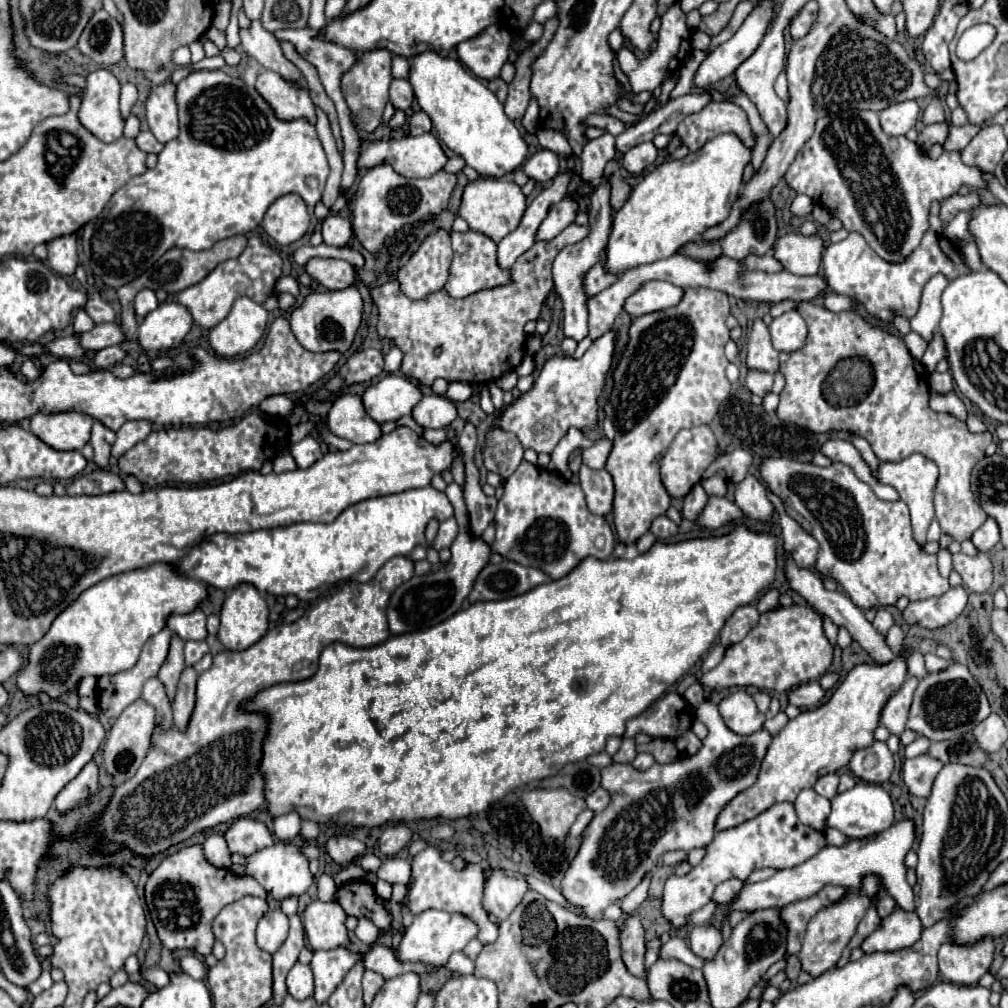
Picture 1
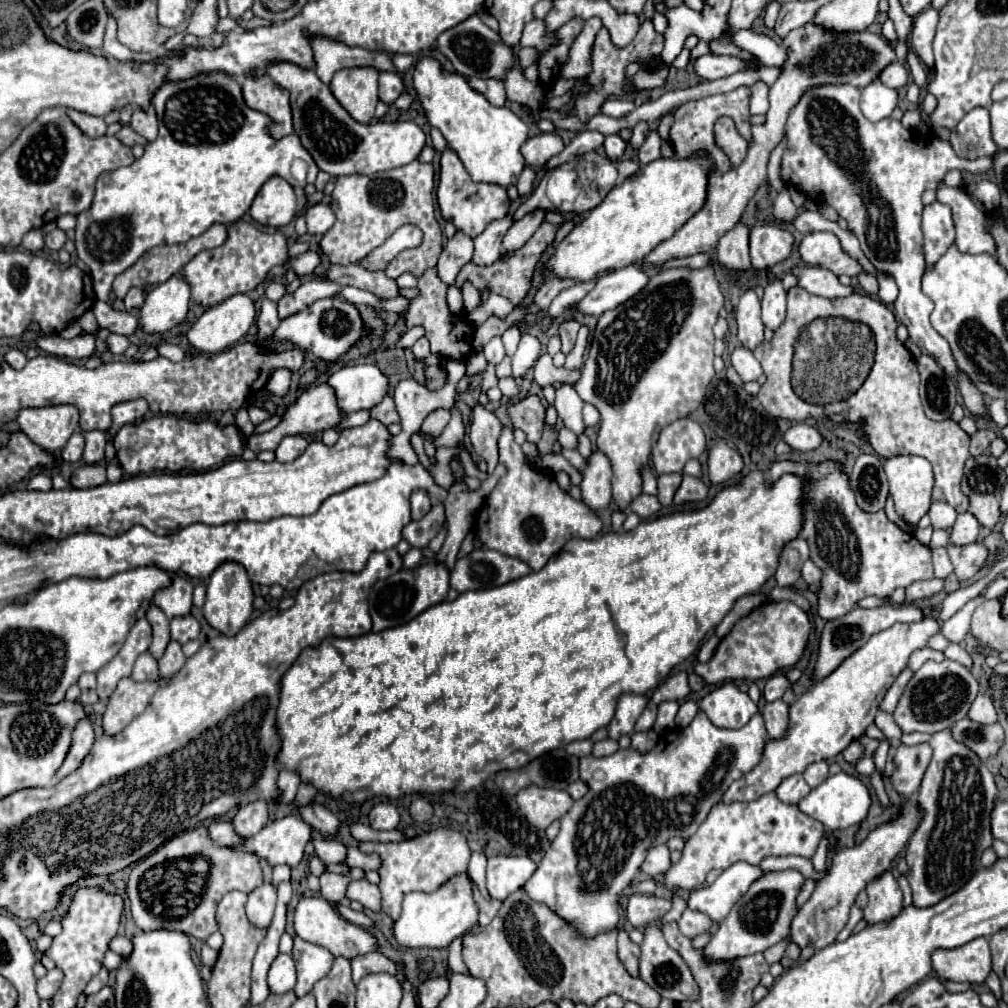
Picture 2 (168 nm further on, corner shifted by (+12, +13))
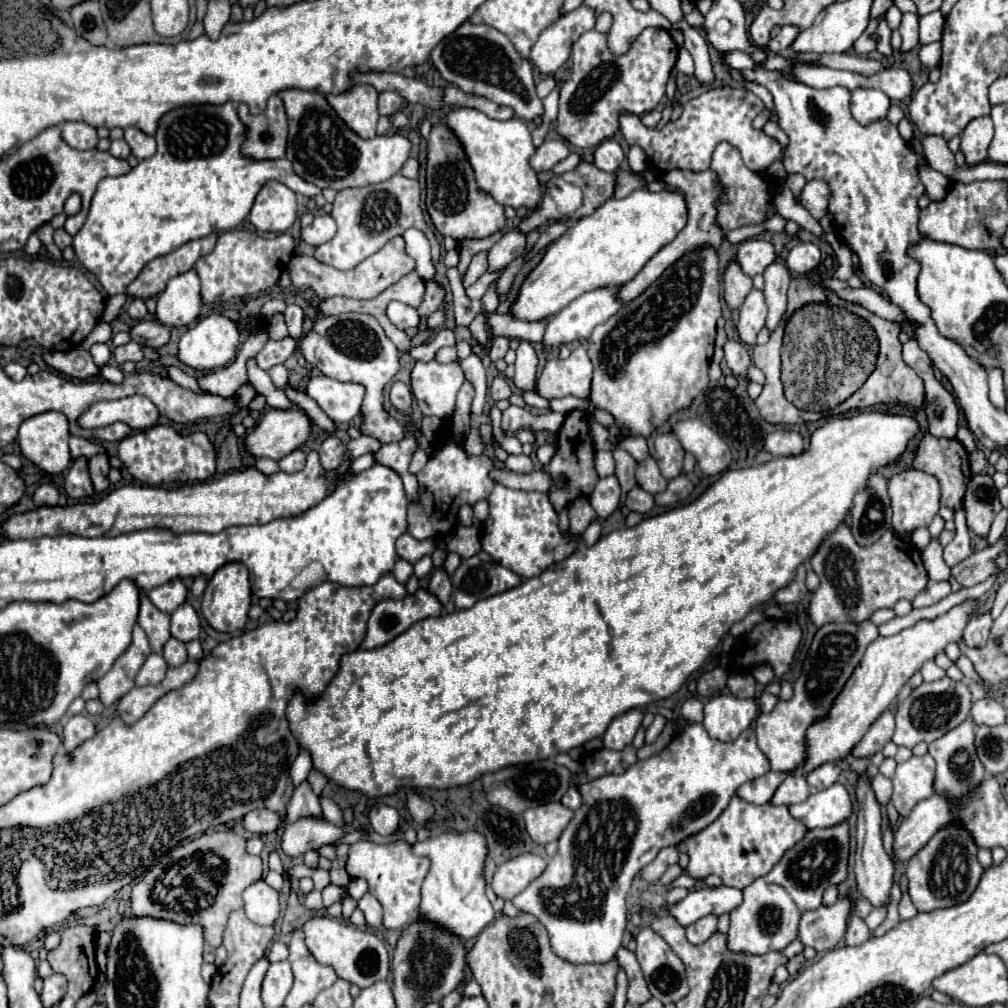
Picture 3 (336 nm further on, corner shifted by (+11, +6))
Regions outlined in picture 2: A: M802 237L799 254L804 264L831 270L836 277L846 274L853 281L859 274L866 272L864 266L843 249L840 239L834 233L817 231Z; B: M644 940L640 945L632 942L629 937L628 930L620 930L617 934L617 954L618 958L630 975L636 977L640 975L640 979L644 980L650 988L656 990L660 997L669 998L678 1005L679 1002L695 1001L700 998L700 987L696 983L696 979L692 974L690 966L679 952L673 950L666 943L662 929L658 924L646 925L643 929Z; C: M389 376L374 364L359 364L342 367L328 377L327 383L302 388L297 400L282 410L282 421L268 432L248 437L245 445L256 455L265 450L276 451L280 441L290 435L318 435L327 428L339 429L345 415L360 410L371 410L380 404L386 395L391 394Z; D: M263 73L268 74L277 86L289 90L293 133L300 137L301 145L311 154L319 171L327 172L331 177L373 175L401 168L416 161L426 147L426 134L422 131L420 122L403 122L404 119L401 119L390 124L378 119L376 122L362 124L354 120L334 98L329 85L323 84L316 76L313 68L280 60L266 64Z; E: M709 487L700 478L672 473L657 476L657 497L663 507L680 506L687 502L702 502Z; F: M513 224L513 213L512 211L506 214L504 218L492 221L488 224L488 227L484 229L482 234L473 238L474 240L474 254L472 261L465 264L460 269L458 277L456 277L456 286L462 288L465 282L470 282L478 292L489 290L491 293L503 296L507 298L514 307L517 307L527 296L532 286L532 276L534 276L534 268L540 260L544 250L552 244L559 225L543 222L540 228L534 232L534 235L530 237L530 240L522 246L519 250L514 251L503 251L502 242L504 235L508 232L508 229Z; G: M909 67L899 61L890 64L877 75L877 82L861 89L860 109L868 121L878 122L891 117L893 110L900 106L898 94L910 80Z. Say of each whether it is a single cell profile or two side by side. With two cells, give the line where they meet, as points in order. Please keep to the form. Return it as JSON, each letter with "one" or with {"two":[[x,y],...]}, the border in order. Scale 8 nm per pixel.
{"A":"one","B":{"two":[[639,945],[638,960],[639,974]]},"C":{"two":[[327,382],[335,393],[336,404],[345,414]]},"D":"one","E":{"two":[[683,475],[673,496],[673,504]]},"F":{"two":[[504,252],[489,265],[479,265],[470,261]]},"G":{"two":[[877,81],[889,87],[900,90]]}}

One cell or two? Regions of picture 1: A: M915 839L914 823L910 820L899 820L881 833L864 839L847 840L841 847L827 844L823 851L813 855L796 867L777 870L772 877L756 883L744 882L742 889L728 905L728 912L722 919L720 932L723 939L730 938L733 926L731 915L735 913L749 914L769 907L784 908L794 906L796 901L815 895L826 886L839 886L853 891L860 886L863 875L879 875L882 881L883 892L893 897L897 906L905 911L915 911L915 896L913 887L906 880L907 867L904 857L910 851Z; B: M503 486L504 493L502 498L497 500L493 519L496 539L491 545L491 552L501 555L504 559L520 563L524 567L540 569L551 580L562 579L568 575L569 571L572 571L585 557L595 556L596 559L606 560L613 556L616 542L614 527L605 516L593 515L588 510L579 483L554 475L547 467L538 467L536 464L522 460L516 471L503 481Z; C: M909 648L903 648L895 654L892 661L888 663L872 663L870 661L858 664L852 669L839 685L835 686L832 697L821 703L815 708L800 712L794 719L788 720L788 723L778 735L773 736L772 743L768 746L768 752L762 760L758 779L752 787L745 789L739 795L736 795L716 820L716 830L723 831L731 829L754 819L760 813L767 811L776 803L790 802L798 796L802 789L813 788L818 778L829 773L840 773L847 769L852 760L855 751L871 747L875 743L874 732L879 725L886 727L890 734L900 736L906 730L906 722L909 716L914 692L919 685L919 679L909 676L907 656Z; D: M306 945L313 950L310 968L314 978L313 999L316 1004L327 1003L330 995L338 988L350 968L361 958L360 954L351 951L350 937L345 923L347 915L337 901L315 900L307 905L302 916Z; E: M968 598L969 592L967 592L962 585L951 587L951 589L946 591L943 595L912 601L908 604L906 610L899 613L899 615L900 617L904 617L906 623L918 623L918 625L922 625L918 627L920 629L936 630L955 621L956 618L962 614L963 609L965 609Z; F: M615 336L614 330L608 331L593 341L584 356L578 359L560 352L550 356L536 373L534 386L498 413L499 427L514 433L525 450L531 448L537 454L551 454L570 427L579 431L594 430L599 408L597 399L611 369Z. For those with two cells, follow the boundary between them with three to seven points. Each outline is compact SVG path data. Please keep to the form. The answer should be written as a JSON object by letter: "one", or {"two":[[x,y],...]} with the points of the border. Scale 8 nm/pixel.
{"A":"one","B":"one","C":{"two":[[908,675],[881,709],[879,715],[880,724]]},"D":{"two":[[348,948],[346,946],[337,946],[335,948],[313,951]]},"E":"one","F":"one"}

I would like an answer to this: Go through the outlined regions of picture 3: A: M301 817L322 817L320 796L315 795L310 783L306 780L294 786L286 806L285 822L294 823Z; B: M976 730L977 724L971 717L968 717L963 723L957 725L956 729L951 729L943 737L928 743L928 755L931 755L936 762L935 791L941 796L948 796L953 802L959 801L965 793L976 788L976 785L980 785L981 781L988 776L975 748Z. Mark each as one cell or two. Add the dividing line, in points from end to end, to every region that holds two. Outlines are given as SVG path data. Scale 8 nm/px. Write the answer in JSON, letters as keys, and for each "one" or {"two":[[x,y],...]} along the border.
{"A":"one","B":"one"}

